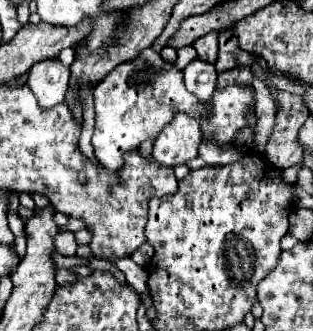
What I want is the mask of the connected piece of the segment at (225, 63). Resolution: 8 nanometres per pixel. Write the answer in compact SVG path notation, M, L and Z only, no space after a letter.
M230 30L220 32L220 36L218 36L218 60L214 64L218 74L232 70L236 66L252 66L256 62L258 62L258 58L254 58L248 52L242 52L238 48L238 42L234 40L234 34Z

